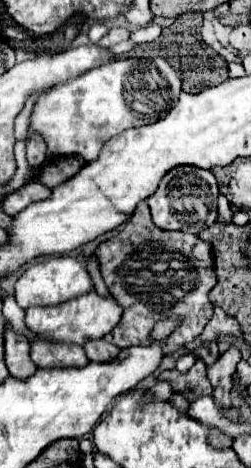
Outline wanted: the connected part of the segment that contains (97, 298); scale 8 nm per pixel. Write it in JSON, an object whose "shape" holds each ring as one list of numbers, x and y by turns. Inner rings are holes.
{"shape":[[95,291,81,295,73,301,55,305,55,307,29,307,27,315,25,315,25,325,37,335,37,337,45,337,51,343,77,343,77,345,85,345,87,341,93,339,101,339,103,335,107,335,121,319,121,307,115,299,105,299,101,295,97,295]]}

